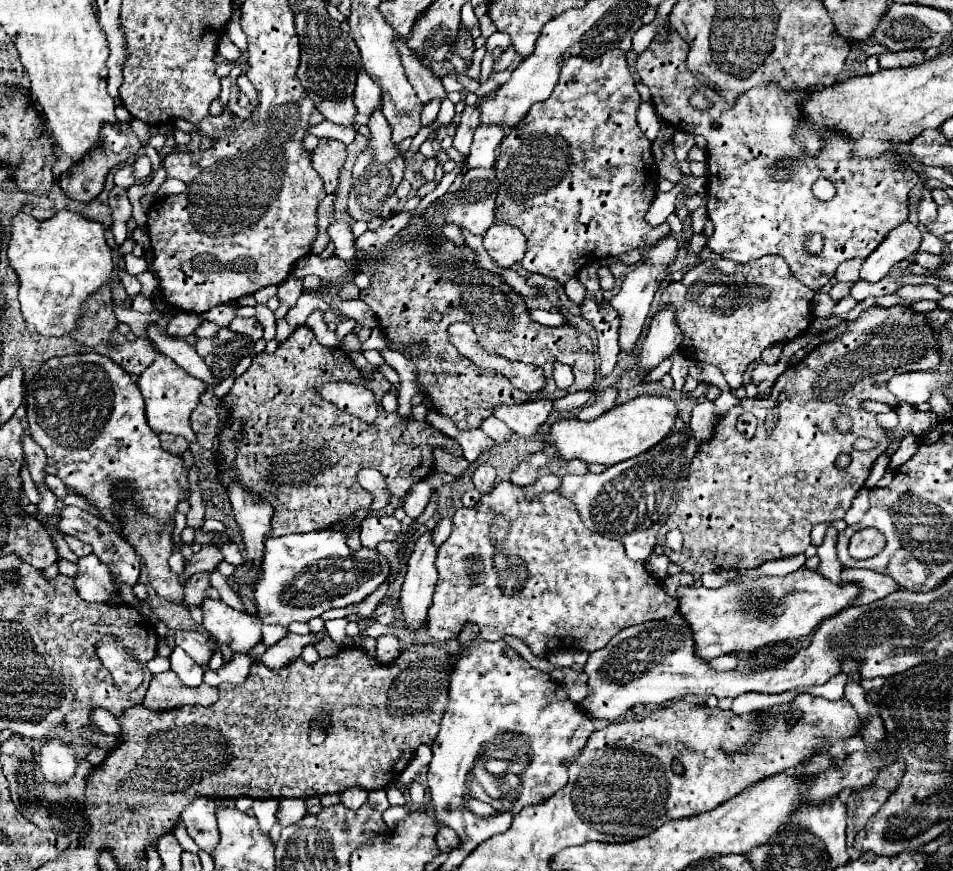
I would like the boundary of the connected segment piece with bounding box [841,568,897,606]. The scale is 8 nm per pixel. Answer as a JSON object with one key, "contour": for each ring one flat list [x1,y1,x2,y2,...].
{"contour":[[843,568,841,582,859,584,859,588,863,588,863,592,859,592,859,600,855,600,853,606,863,606,863,604,867,606,867,604,871,604,875,600,881,600,883,596,897,590,895,580,891,580,889,576,883,576,879,572,873,572,873,570]]}

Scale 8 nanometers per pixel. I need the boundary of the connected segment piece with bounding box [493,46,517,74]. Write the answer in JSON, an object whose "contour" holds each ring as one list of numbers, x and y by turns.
{"contour":[[511,46,509,50,505,50,505,52,495,60,495,64,493,64,493,74,495,74,495,72,501,72,501,70,507,70,507,68,511,66,511,62,515,60,515,56,517,56,517,52,515,52,513,46]]}

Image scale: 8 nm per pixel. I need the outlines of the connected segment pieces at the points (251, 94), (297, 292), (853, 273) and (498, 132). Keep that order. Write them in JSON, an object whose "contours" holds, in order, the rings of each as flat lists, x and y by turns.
{"contours":[[[240,75,237,78,237,84,240,90,248,97,250,105,248,105,248,109,253,112,258,105,258,96,257,92,253,86,253,84,249,81,249,79,245,75]],[[290,275,278,287,277,297,281,298,289,308,296,306,298,298,303,293,302,278,295,278]],[[853,258,853,260,843,262,843,264,837,268,835,278,837,278,839,282,855,282,855,280,857,280,857,276,859,276,861,264,863,264,863,260,855,260,855,258]],[[479,124,467,158,467,168,489,168,495,162,495,148,507,134,507,128,499,124]]]}

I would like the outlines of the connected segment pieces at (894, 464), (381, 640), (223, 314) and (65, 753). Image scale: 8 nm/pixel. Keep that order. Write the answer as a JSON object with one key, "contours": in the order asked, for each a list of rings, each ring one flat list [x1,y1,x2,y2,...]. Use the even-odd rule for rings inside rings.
{"contours":[[[909,434,909,436,901,442,899,450,891,456,891,460,889,460,889,470,895,472,899,466,903,466,903,464,917,452,917,446,919,446,919,438,913,436,913,434]],[[393,634,377,638,377,662,391,664,399,656,399,640]],[[219,304,211,310,207,310,205,314,201,314,201,318,209,320,209,322,217,322,221,326,227,326,235,318,235,306,233,304]],[[49,738,41,746,39,764,49,782,67,782,77,770,75,748,61,738]]]}

